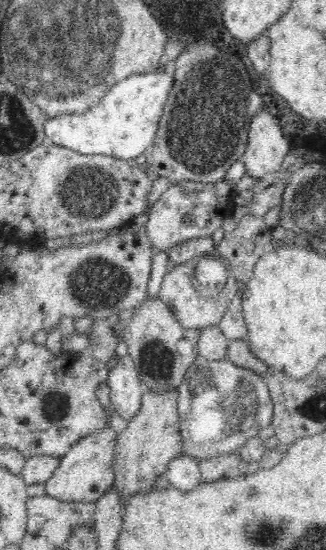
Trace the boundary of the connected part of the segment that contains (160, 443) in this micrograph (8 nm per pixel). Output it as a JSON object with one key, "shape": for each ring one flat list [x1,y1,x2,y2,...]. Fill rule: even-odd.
{"shape":[[145,389,140,410,128,421,127,428,116,439,114,483,122,505,130,496,143,494,157,486,157,479,160,475,165,475,168,462,182,453,178,425,178,395,178,391,173,389,165,392]]}

